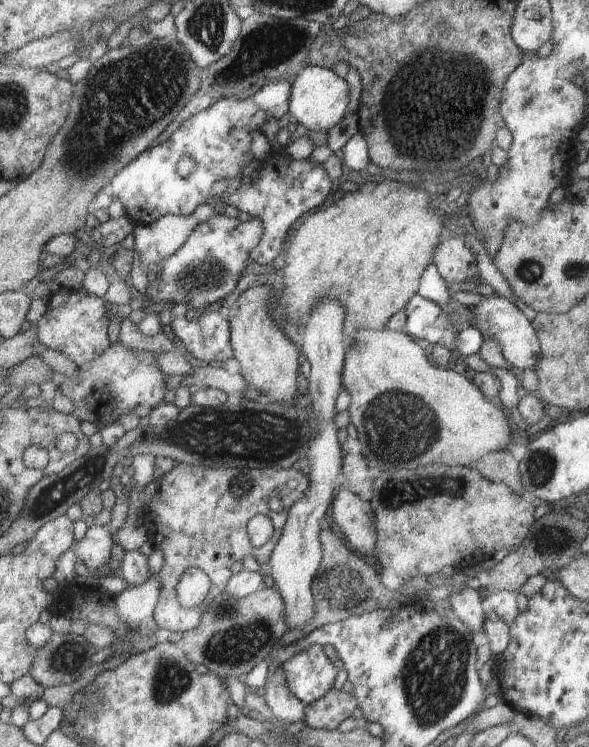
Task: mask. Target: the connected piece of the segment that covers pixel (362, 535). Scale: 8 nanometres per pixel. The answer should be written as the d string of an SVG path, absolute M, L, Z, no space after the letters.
M340 489L331 507L331 516L355 550L376 557L378 546L377 512L352 489Z

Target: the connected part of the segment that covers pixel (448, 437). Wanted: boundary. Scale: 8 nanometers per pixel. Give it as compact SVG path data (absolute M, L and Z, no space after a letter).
M360 330L358 332L358 342L356 346L349 344L347 348L346 368L344 375L345 389L352 394L352 406L350 414L352 423L357 427L358 438L362 442L363 453L369 459L369 462L379 467L383 471L392 469L414 469L428 465L447 465L452 467L466 466L471 467L478 460L485 458L486 453L490 451L508 450L510 444L514 442L514 430L512 430L512 417L503 406L495 406L486 398L485 392L474 384L468 376L464 376L462 369L458 367L441 367L434 362L429 362L424 348L414 340L414 336L405 331L384 330Z

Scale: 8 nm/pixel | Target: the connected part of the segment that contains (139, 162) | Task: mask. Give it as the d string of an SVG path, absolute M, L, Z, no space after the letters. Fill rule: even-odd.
M293 80L274 82L273 85L261 90L256 97L246 98L246 100L240 100L240 98L221 100L212 108L193 116L190 120L183 120L181 127L176 129L170 140L147 150L112 180L113 196L126 204L128 215L136 225L152 224L168 214L192 216L204 202L214 199L214 195L211 196L210 194L212 194L216 182L222 179L230 179L236 184L242 179L242 172L245 170L242 171L241 168L246 168L246 162L248 162L247 166L250 166L255 159L251 151L253 130L264 133L262 126L266 124L266 121L276 119L284 124L291 118L292 88L294 88ZM186 156L196 158L198 168L192 176L182 178L178 172L178 162Z

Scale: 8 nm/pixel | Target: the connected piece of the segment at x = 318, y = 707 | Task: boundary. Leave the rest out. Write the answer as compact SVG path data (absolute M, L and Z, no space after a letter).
M335 688L314 705L307 706L306 725L312 729L337 731L342 722L352 719L360 703L354 692L344 692Z

